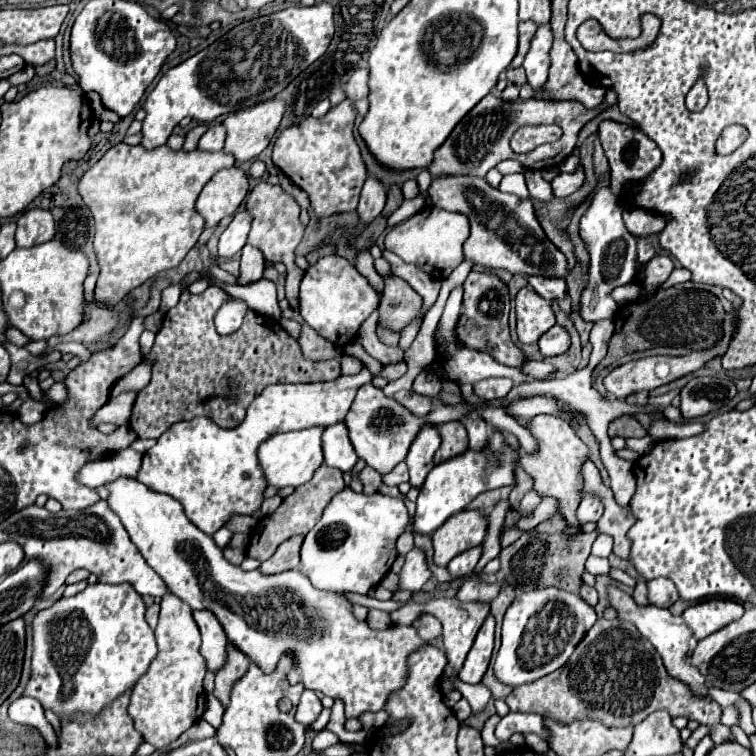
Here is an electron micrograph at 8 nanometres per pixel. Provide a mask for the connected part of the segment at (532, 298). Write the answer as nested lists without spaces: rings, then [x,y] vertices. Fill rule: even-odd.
[[[524,287],[516,295],[516,333],[520,343],[536,343],[556,321],[554,311],[546,299],[536,295],[532,287]]]

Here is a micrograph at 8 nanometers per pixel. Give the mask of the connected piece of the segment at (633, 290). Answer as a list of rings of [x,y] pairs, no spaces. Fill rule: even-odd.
[[[632,281],[632,283],[628,283],[628,285],[622,285],[622,287],[616,287],[616,289],[612,291],[612,299],[614,299],[616,303],[634,301],[638,295],[640,295],[640,283],[636,283],[636,281]]]

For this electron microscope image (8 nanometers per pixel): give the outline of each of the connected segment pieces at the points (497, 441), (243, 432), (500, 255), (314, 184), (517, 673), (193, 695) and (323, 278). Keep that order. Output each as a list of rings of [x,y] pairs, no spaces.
[[[494,435],[488,447],[482,453],[466,451],[454,459],[448,459],[428,473],[420,495],[416,499],[416,515],[414,515],[414,531],[422,535],[430,535],[440,525],[444,525],[454,513],[460,513],[468,507],[468,503],[484,491],[498,489],[514,483],[514,463],[518,459],[516,451],[510,451],[502,445],[502,437]]]
[[[364,365],[360,369],[360,373],[340,375],[334,381],[302,383],[302,385],[300,383],[298,385],[270,385],[264,389],[264,393],[260,393],[250,403],[244,421],[232,429],[218,427],[216,423],[212,423],[212,419],[206,419],[206,417],[196,417],[192,421],[180,421],[180,423],[172,425],[168,431],[164,431],[164,435],[160,435],[156,445],[144,453],[136,479],[140,479],[140,483],[144,483],[146,487],[150,487],[158,493],[164,491],[166,495],[178,499],[182,503],[188,519],[200,531],[212,535],[228,521],[230,515],[234,515],[234,513],[250,515],[260,509],[262,491],[264,491],[266,483],[264,483],[258,459],[256,459],[256,449],[262,441],[266,441],[268,437],[272,437],[276,433],[284,433],[284,431],[296,431],[296,429],[308,429],[308,427],[328,427],[328,425],[340,423],[344,419],[344,415],[348,413],[348,407],[352,405],[356,391],[370,381],[372,381],[372,373]]]
[[[438,177],[428,187],[428,203],[446,211],[464,213],[470,219],[470,237],[464,243],[466,261],[524,277],[568,277],[568,261],[564,253],[546,237],[530,199],[522,201],[516,195],[502,193],[480,177]]]
[[[346,99],[332,107],[324,117],[308,117],[298,125],[284,129],[274,141],[272,161],[302,191],[308,193],[316,217],[354,211],[358,207],[360,189],[366,179],[366,165],[354,137],[356,111]]]
[[[548,587],[522,593],[514,599],[504,615],[502,647],[494,663],[496,679],[508,687],[520,687],[560,669],[594,621],[594,607],[568,591]]]
[[[166,593],[160,603],[160,621],[154,631],[158,643],[158,657],[152,661],[148,673],[140,679],[130,695],[128,713],[134,719],[134,727],[140,731],[142,739],[156,749],[174,743],[194,721],[200,719],[204,711],[206,693],[202,679],[206,673],[204,657],[200,655],[200,631],[192,619],[192,609],[176,599],[176,595]]]
[[[340,255],[322,257],[314,263],[300,283],[300,313],[304,321],[314,327],[314,331],[344,347],[348,341],[356,339],[360,325],[378,309],[380,293],[370,285],[370,281],[358,273],[358,269]]]

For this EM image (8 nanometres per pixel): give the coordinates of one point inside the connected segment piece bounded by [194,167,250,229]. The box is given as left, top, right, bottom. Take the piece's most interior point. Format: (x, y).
(222, 195)

